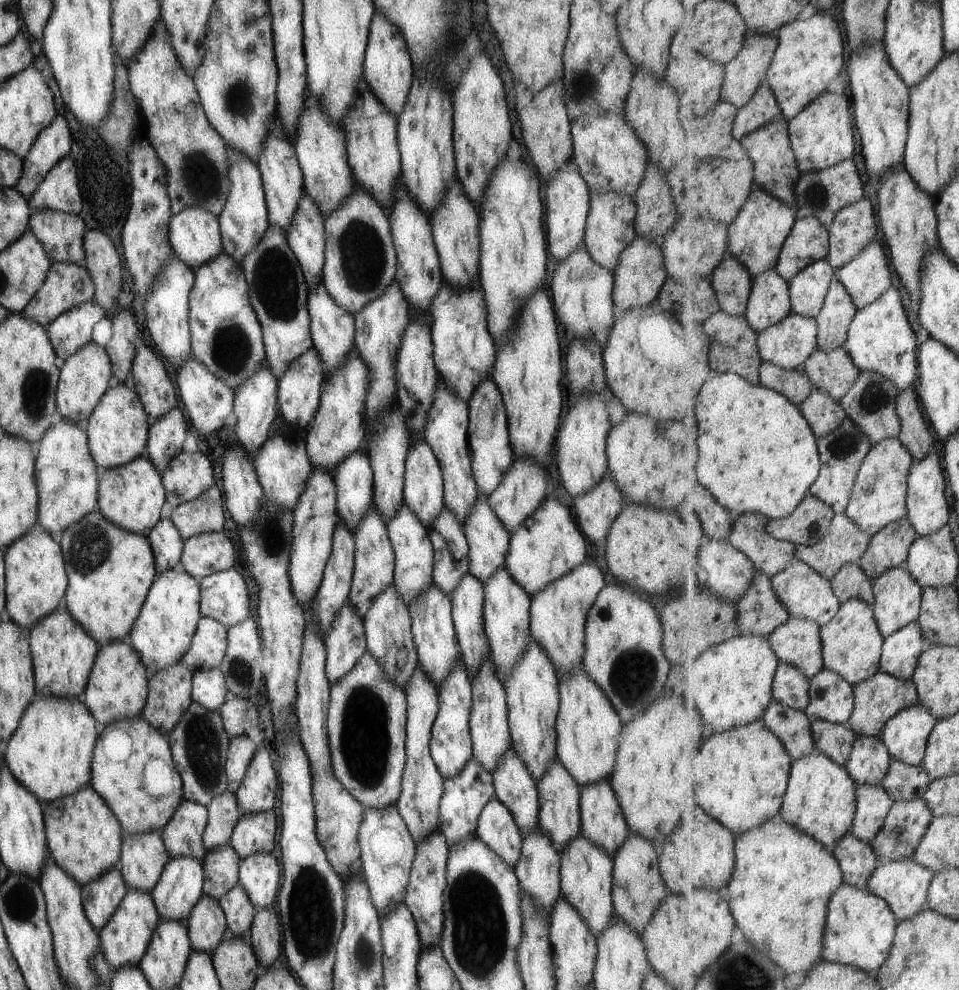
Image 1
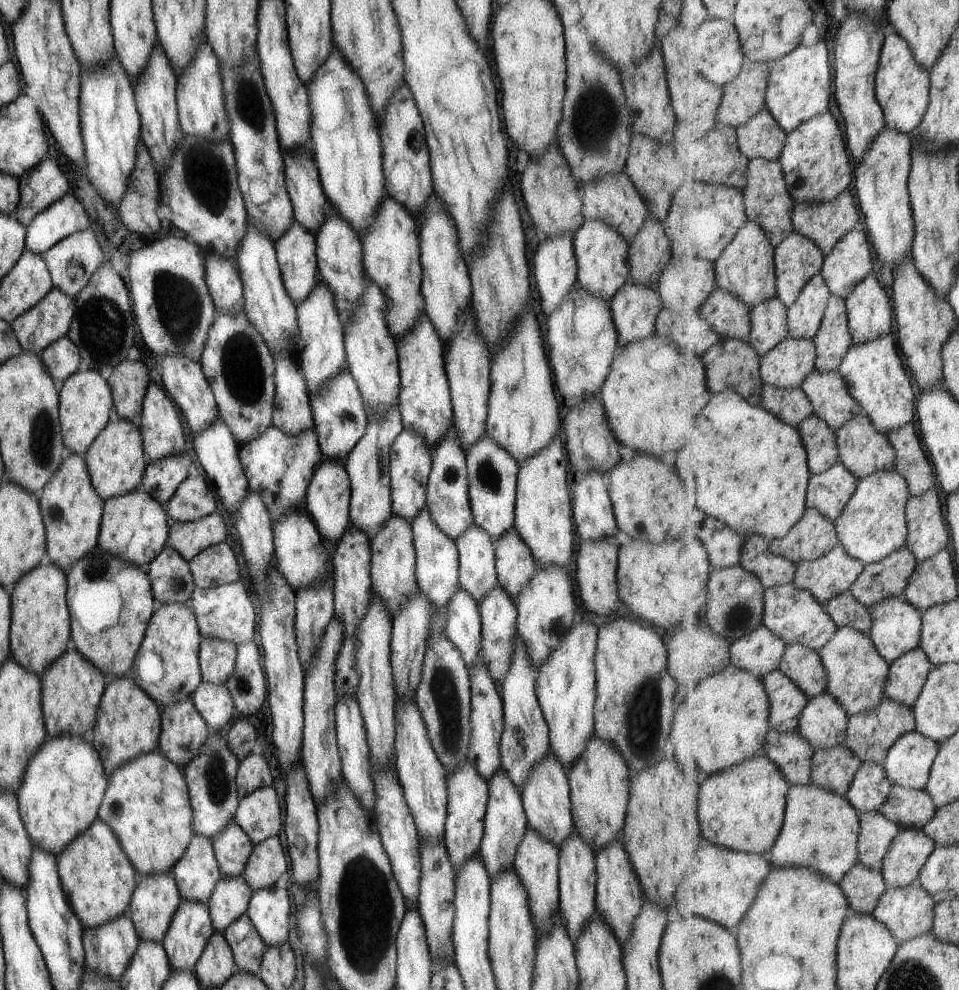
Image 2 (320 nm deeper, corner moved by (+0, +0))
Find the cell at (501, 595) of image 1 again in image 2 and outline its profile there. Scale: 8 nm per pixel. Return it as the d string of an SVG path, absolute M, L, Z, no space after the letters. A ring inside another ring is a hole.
M514 639L511 662L507 672L501 677L500 699L502 700L503 730L500 736L500 771L511 781L520 793L530 771L548 753L548 726L536 699L535 681L537 672L526 657L524 644Z

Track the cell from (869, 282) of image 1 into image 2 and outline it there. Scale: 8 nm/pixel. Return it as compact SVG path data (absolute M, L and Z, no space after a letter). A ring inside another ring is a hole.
M871 273L846 300L852 344L865 344L893 332L893 306L887 290Z

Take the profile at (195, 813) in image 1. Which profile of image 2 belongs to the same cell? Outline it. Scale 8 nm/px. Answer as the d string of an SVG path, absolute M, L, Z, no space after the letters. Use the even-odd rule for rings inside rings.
M193 834L181 858L169 870L181 899L206 904L216 881L222 877L211 843Z

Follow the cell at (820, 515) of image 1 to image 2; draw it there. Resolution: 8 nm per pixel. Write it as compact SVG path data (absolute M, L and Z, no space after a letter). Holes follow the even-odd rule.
M807 507L806 514L783 538L769 541L771 552L795 564L825 556L840 543L836 524L817 509Z

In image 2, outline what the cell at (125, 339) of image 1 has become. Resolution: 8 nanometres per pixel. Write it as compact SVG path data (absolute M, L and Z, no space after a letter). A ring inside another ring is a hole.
M125 358L111 372L106 383L112 396L114 416L130 421L140 414L146 386L150 380L143 362Z

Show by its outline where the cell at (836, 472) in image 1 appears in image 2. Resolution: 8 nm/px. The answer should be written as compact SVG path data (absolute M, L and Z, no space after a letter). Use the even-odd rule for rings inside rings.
M843 463L821 474L811 476L806 503L835 522L858 490L859 478Z

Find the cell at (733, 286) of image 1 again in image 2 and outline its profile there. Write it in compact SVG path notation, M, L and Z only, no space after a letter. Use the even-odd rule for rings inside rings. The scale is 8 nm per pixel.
M717 286L699 314L710 321L721 338L749 343L752 329L751 308L734 294Z

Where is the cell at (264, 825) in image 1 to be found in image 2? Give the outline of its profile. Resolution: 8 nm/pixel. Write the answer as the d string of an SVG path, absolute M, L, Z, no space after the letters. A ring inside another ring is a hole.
M275 835L252 845L241 875L254 891L281 884L286 877L285 870L287 862L279 837Z

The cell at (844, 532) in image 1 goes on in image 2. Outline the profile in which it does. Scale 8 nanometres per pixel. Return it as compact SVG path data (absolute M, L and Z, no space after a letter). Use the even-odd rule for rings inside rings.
M839 543L837 547L829 551L825 556L814 561L803 561L796 565L797 572L794 585L801 590L808 590L814 597L825 606L836 596L847 593L857 582L862 572L866 570L866 564L852 557Z

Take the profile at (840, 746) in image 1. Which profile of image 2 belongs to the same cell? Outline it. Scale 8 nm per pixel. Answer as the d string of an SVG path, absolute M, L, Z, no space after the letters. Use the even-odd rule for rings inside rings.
M845 744L830 749L814 749L812 782L829 792L845 797L862 763Z

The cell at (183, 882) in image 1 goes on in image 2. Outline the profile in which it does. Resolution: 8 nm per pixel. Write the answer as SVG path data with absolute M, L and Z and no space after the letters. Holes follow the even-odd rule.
M180 899L161 942L170 970L193 971L213 932L206 904Z

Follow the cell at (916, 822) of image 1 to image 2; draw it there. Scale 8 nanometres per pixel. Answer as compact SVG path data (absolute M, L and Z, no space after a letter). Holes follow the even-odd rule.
M902 828L883 859L881 871L889 888L901 889L917 883L936 848L936 842L924 830Z

